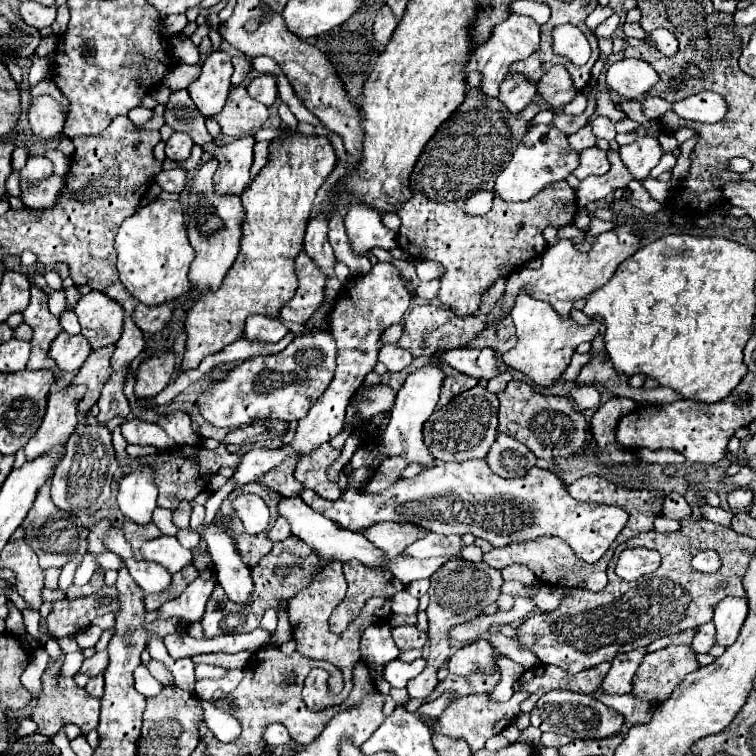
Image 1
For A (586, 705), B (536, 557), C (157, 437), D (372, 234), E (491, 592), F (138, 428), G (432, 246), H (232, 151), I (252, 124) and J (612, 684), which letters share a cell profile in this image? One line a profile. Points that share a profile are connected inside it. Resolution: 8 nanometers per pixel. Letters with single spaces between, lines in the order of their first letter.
A
B
C F
D
E
G
H
I
J

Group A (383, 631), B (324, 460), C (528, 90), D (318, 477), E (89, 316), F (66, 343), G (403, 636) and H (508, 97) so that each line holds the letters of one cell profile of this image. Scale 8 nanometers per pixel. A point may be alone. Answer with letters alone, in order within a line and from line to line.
A
B D
C H
E
F
G

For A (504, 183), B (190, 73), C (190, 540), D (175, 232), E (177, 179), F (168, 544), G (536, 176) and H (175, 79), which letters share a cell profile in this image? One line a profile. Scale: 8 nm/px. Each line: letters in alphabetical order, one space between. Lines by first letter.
A G
B H
C
D
E
F

